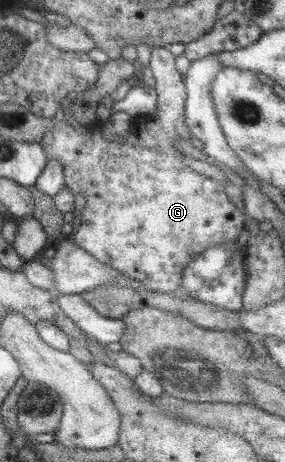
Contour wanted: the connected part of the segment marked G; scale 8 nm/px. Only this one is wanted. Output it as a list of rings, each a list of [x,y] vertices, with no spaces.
[[[152,47],[151,55],[149,56],[149,67],[154,77],[154,90],[156,91],[156,106],[154,106],[154,112],[150,112],[147,115],[137,115],[131,122],[131,128],[128,130],[128,134],[122,138],[122,140],[116,140],[116,142],[110,142],[110,140],[104,140],[94,131],[90,132],[88,126],[84,125],[84,129],[88,129],[88,136],[82,136],[76,126],[71,126],[64,119],[57,119],[57,115],[51,117],[52,127],[50,130],[46,130],[38,140],[42,152],[46,155],[46,162],[50,159],[58,159],[62,163],[62,173],[64,173],[64,185],[70,189],[70,192],[75,195],[77,193],[82,194],[85,197],[85,206],[81,209],[79,215],[80,226],[73,231],[71,235],[72,242],[75,243],[80,249],[84,250],[90,257],[98,260],[102,265],[106,264],[110,266],[116,273],[122,274],[125,278],[134,280],[146,289],[150,291],[157,291],[158,293],[170,293],[178,288],[181,279],[181,271],[186,264],[191,262],[191,259],[206,249],[229,240],[241,239],[244,233],[244,218],[240,209],[229,199],[227,196],[224,185],[212,178],[206,178],[194,170],[190,170],[186,164],[184,164],[184,158],[182,154],[174,148],[174,139],[186,139],[192,137],[188,126],[186,126],[186,120],[184,120],[184,105],[186,100],[185,94],[185,82],[182,82],[182,76],[176,71],[174,67],[174,57],[167,47]]]

